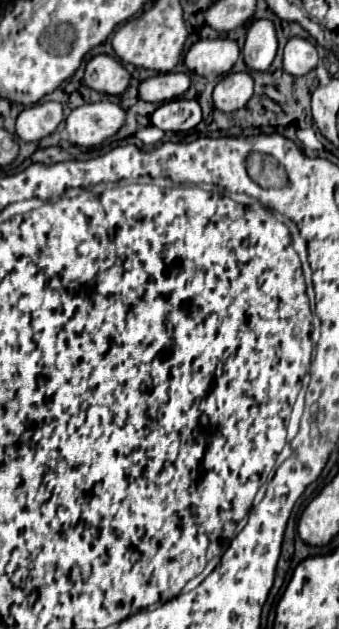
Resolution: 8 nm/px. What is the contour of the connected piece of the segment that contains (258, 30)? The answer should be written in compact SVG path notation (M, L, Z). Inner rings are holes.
M260 19L248 25L246 45L244 45L244 61L254 71L268 71L278 49L278 39L272 21Z

